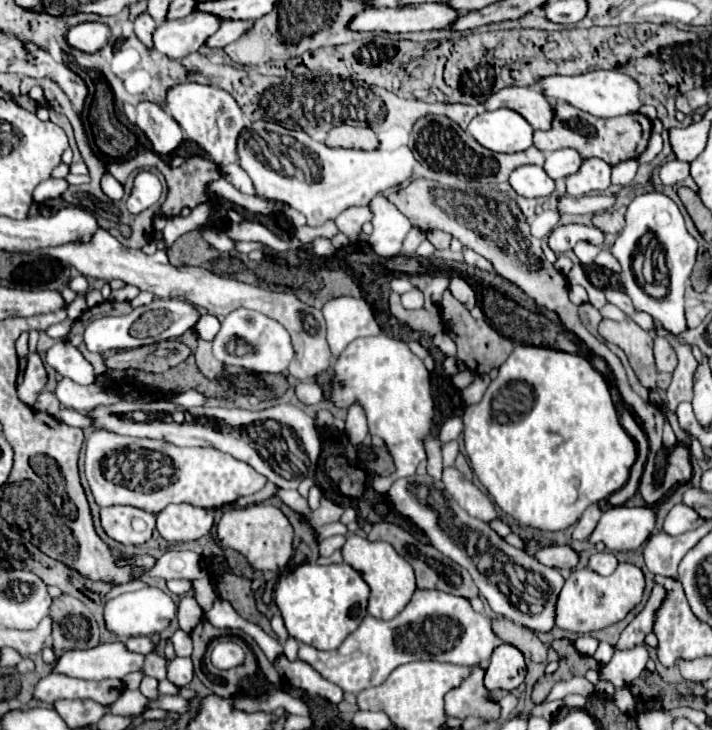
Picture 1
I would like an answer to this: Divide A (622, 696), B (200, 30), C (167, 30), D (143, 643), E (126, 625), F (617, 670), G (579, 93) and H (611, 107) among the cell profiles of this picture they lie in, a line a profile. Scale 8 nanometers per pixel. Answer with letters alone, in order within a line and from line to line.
A
B C
D
E
F
G H

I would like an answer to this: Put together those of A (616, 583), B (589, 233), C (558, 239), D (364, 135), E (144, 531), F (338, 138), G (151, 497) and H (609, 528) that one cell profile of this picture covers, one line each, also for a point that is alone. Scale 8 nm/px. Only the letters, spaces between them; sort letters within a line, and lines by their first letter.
A
B C
D F
E
G
H

